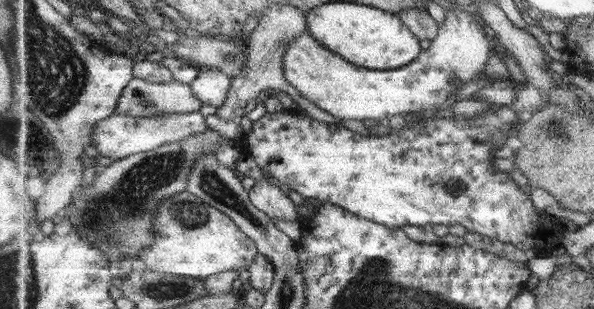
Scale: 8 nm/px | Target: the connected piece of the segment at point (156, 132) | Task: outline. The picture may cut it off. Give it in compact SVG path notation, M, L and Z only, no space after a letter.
M115 113L110 118L98 121L92 145L99 155L111 160L120 160L136 153L153 151L162 145L185 140L187 137L203 133L209 129L201 113L163 114L155 117L133 117Z

